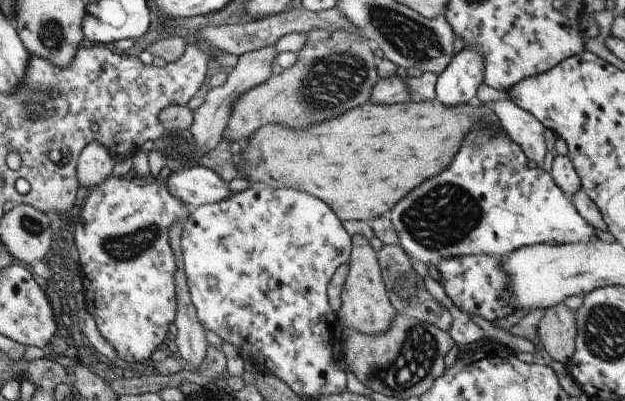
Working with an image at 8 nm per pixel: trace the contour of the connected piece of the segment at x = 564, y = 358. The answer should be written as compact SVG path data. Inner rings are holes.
M560 304L548 308L537 325L537 334L547 353L569 366L576 347L577 323L575 310Z

